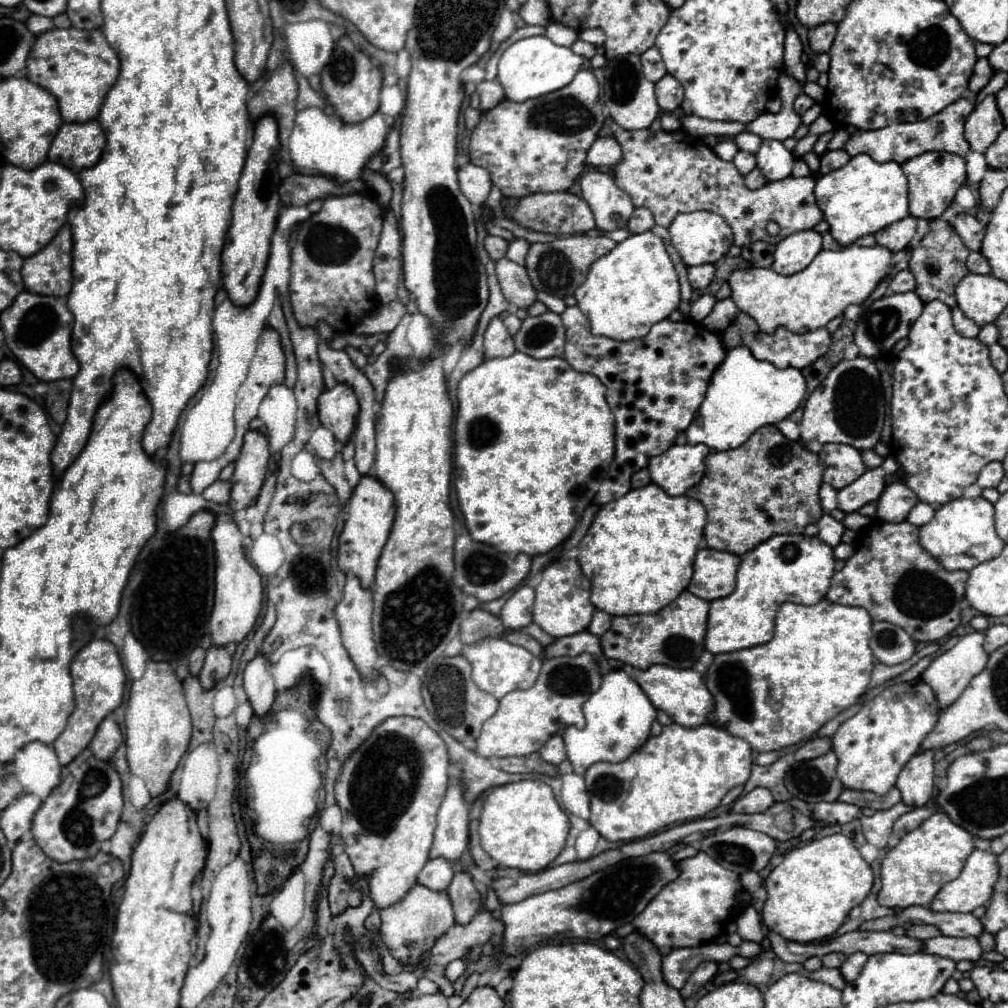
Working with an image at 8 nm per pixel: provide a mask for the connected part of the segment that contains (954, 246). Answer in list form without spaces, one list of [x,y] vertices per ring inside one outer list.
[[[936,218],[932,222],[930,232],[922,238],[920,246],[912,250],[912,258],[910,258],[910,272],[916,278],[916,292],[918,292],[918,296],[924,302],[942,300],[944,304],[954,308],[956,306],[954,288],[968,274],[968,268],[966,268],[968,254],[970,254],[970,250],[964,246],[964,242],[954,232],[954,228],[948,222],[942,222],[940,218]]]

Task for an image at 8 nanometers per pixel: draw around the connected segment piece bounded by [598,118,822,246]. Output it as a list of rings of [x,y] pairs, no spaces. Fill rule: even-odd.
[[[612,118],[604,122],[598,136],[614,136],[622,148],[622,160],[612,166],[614,182],[622,188],[634,206],[652,210],[656,224],[668,226],[680,212],[708,210],[720,214],[734,230],[734,244],[746,246],[756,240],[778,244],[786,236],[802,230],[812,230],[820,220],[822,212],[814,200],[814,178],[784,178],[768,182],[758,190],[750,190],[744,184],[744,176],[732,162],[720,160],[714,150],[684,130],[648,134],[648,130],[624,130]],[[774,220],[780,224],[780,234],[770,236],[766,224]]]

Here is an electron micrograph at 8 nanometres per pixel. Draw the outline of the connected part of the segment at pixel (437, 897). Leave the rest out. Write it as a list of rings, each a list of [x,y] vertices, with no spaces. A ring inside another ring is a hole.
[[[416,884],[408,892],[408,896],[404,900],[400,900],[396,906],[382,910],[380,916],[382,916],[380,934],[374,934],[378,944],[390,948],[394,952],[394,956],[398,956],[398,960],[412,962],[412,964],[416,964],[422,956],[426,956],[426,952],[432,948],[434,940],[438,936],[442,936],[442,932],[446,932],[446,928],[454,926],[454,910],[452,910],[448,892],[434,892],[420,884]],[[408,940],[412,940],[416,946],[406,946]]]

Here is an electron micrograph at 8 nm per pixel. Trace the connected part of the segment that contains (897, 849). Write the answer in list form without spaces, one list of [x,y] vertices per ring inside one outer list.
[[[942,811],[932,814],[922,822],[914,832],[908,832],[900,838],[898,846],[894,846],[882,860],[882,890],[878,894],[880,906],[886,908],[908,908],[908,906],[928,906],[938,890],[954,880],[970,852],[976,848],[988,850],[990,840],[978,840],[970,836],[964,828],[958,828]]]

